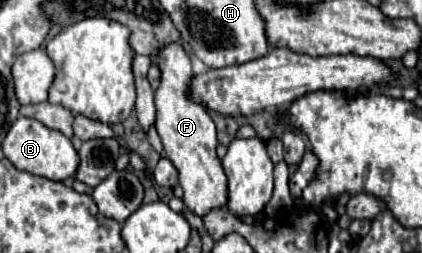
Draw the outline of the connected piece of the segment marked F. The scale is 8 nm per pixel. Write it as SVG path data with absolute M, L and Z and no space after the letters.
M170 44L152 56L154 64L162 70L162 82L156 90L156 130L164 144L164 154L172 160L180 174L180 186L184 190L186 208L204 218L212 210L226 208L228 204L228 178L222 162L216 156L216 126L202 104L188 100L188 82L192 78L190 56L180 44Z

